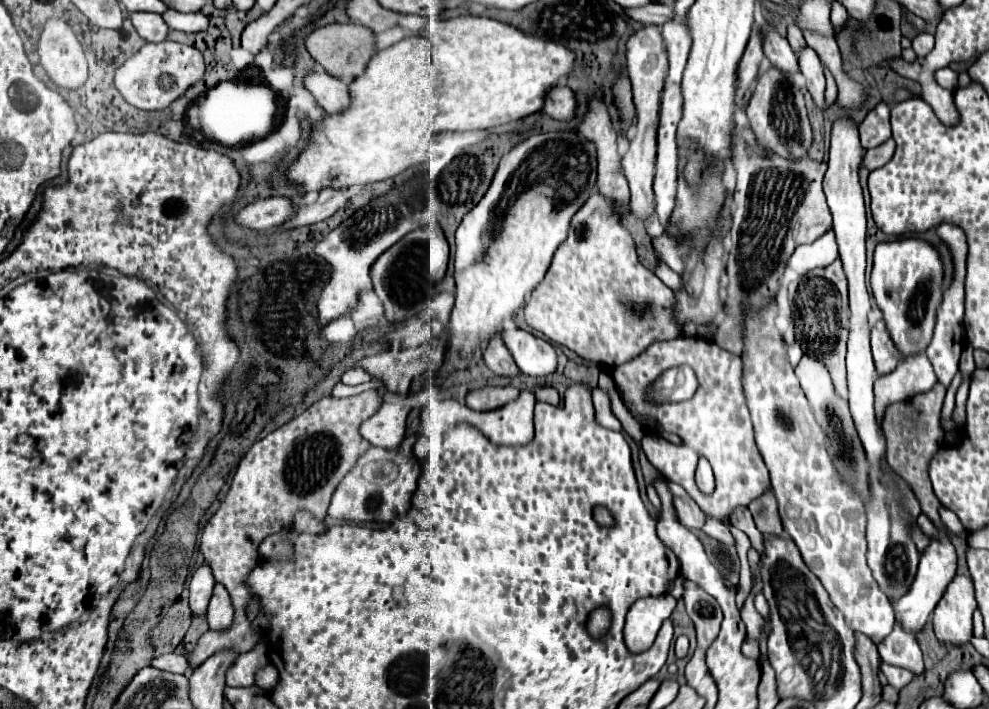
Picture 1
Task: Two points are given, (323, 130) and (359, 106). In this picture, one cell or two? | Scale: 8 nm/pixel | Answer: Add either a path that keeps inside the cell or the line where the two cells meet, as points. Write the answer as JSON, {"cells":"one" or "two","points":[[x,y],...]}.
{"cells":"one","points":[[343,126]]}

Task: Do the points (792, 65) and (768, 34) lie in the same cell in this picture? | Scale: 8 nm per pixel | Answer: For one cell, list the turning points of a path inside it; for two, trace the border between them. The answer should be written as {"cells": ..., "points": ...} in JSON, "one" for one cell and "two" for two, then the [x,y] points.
{"cells":"one","points":[[782,48]]}

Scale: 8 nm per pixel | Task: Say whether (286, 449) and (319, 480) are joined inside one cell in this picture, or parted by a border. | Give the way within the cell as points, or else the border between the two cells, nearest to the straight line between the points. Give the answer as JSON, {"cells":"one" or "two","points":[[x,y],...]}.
{"cells":"one","points":[[305,466]]}

